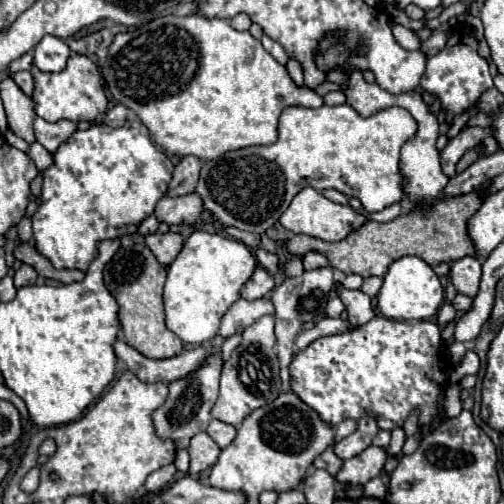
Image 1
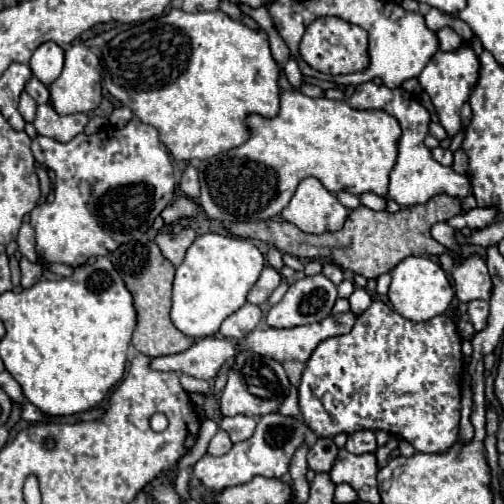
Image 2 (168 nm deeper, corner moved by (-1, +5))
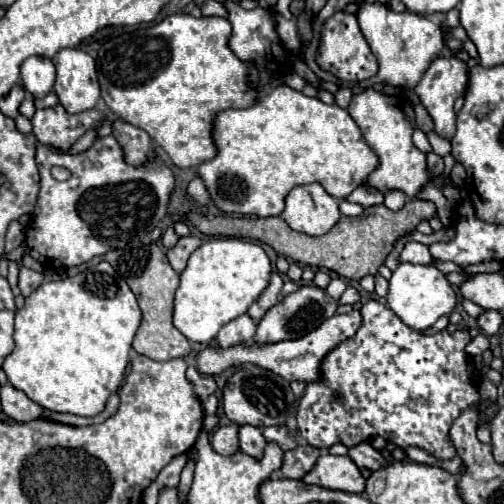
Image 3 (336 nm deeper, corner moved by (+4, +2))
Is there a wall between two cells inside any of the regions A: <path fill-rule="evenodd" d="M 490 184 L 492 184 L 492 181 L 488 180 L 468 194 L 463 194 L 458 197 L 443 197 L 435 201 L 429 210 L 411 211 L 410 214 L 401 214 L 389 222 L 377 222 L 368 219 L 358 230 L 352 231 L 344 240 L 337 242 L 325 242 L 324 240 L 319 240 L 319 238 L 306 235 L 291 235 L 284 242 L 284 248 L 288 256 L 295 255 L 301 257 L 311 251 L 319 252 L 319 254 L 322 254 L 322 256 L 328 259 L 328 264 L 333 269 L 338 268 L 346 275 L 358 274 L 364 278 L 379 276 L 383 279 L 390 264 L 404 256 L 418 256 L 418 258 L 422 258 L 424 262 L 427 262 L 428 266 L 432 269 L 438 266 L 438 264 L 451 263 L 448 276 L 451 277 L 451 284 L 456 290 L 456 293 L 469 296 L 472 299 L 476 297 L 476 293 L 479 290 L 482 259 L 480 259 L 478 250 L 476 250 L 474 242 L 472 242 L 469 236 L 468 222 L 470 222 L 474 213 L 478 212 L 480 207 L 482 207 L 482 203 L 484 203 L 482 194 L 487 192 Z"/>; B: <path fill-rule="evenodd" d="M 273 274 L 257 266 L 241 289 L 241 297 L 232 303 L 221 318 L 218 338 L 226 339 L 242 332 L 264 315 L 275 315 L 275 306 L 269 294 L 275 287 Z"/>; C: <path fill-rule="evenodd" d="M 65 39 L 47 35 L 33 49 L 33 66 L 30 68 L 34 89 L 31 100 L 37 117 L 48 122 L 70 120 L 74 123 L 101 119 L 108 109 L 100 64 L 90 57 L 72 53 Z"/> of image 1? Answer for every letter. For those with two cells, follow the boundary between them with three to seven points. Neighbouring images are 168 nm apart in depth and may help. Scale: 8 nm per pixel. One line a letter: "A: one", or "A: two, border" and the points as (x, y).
A: two, border (478, 257), (465, 255), (450, 262)
B: two, border (241, 297), (246, 299), (268, 297)
C: two, border (71, 52), (66, 64), (57, 72), (43, 71), (34, 63)

